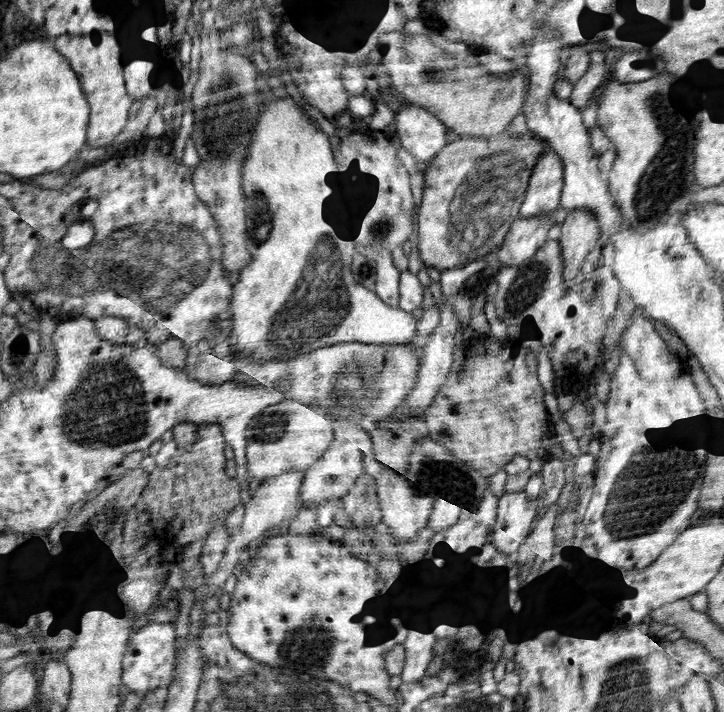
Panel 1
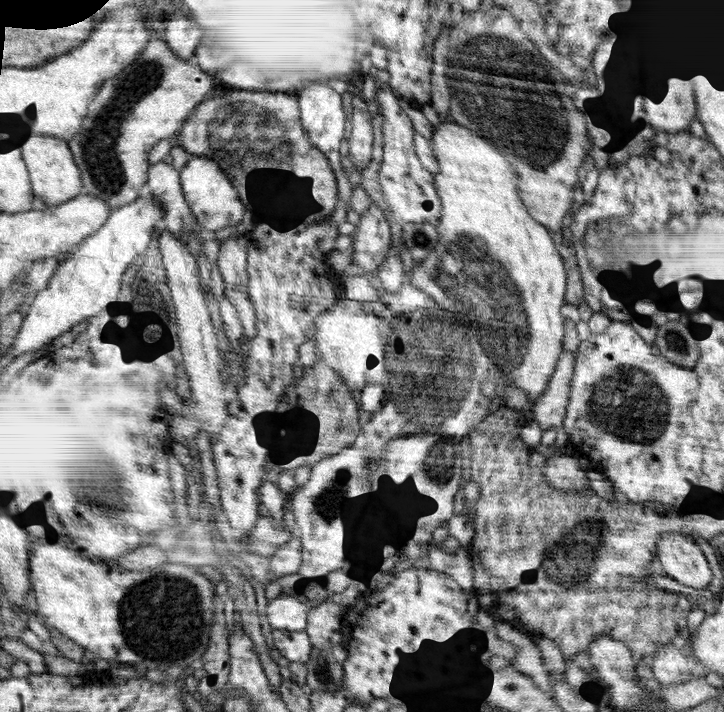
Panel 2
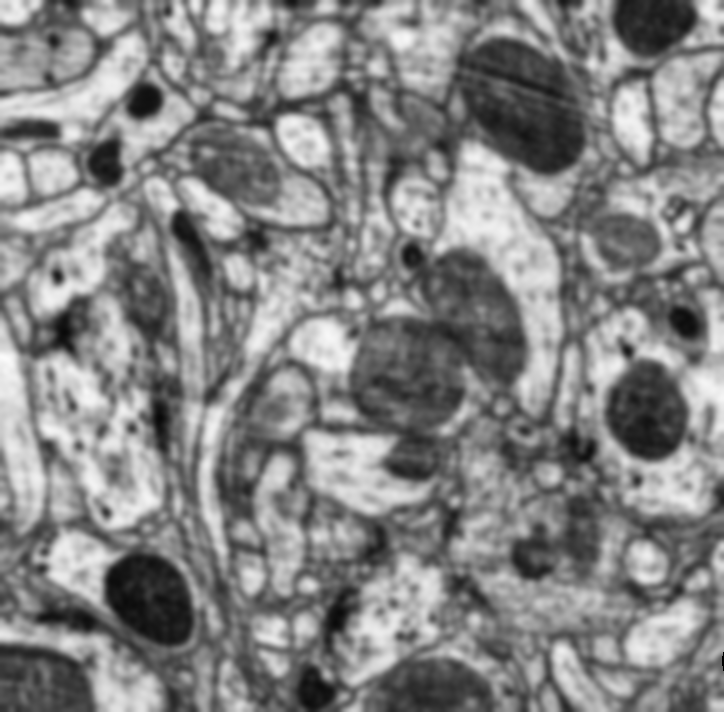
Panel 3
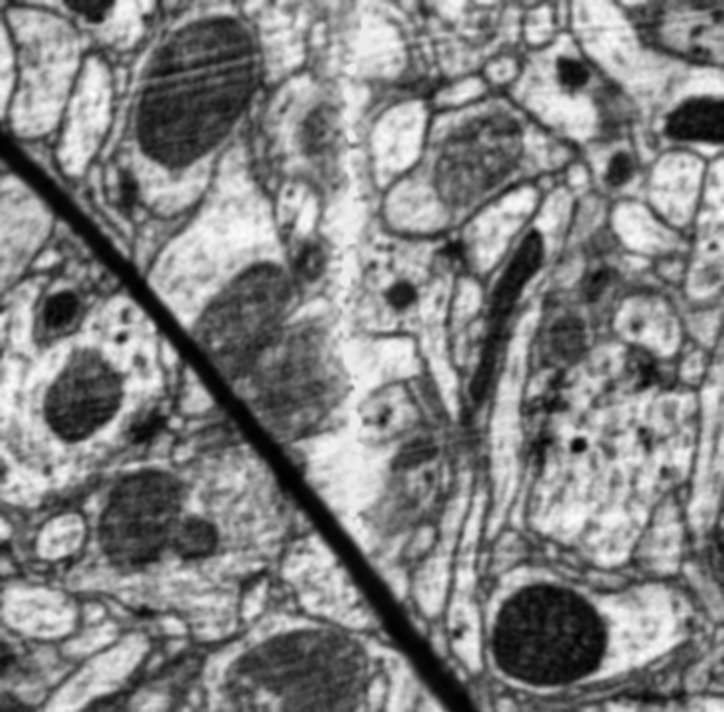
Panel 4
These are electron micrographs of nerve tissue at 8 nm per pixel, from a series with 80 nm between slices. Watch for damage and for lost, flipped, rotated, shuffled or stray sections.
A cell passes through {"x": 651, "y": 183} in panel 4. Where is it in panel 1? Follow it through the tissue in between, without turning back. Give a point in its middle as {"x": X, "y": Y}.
{"x": 715, "y": 157}

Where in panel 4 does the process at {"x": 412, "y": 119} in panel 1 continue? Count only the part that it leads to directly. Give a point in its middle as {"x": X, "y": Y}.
{"x": 397, "y": 139}

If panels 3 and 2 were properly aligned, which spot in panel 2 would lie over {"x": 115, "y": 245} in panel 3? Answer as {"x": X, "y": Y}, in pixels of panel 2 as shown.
{"x": 124, "y": 260}

